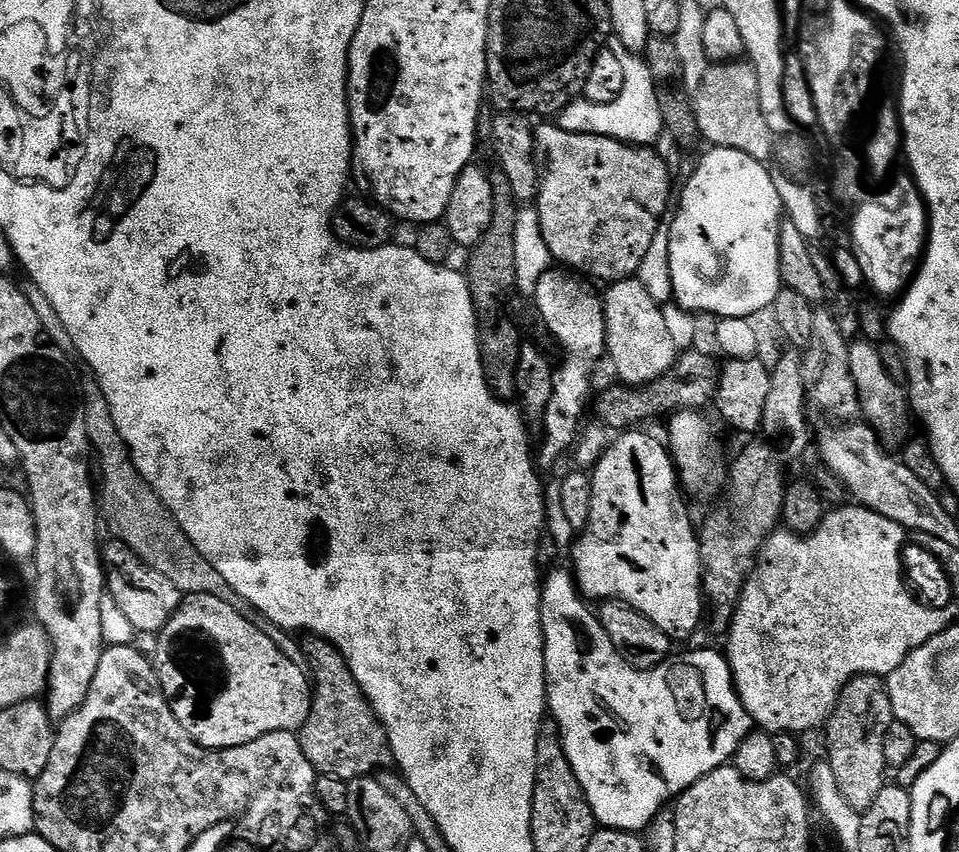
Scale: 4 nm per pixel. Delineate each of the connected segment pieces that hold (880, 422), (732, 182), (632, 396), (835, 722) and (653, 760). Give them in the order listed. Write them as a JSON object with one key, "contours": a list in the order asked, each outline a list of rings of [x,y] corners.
{"contours":[[[[871,339],[870,341],[859,340],[849,343],[848,349],[850,350],[850,374],[854,374],[854,386],[860,403],[860,416],[863,423],[879,436],[885,448],[899,449],[910,436],[908,433],[908,416],[910,420],[908,393],[904,384],[894,382],[894,378],[886,374],[886,366],[882,366],[879,347]]],[[[713,147],[712,152],[704,152],[700,157],[700,163],[693,177],[684,188],[679,189],[680,205],[674,208],[675,216],[670,226],[670,278],[673,282],[673,294],[675,303],[693,314],[705,312],[711,318],[752,318],[755,312],[766,313],[773,307],[776,296],[782,289],[780,283],[780,267],[778,266],[778,234],[780,233],[780,221],[786,205],[778,198],[778,189],[774,186],[774,175],[768,172],[769,165],[762,160],[750,158],[750,154],[742,154],[742,150],[730,150],[729,148]]],[[[684,350],[679,353],[672,367],[662,378],[652,384],[643,385],[642,390],[636,386],[615,386],[608,388],[600,396],[596,404],[599,423],[605,429],[632,430],[643,420],[652,420],[655,416],[671,414],[677,410],[704,410],[715,401],[718,382],[720,381],[721,365],[716,364],[715,355],[707,356],[697,350]]],[[[857,676],[842,690],[840,700],[826,721],[828,752],[826,759],[832,767],[833,778],[846,802],[854,811],[863,814],[886,786],[884,772],[888,768],[882,742],[886,730],[894,723],[887,683],[878,676]]],[[[567,571],[565,572],[552,572],[549,576],[547,573],[540,594],[540,621],[544,627],[544,684],[548,687],[546,708],[551,719],[555,720],[560,728],[560,740],[564,743],[564,753],[582,786],[590,810],[596,815],[597,825],[640,834],[651,824],[652,819],[665,809],[667,804],[664,803],[667,800],[675,801],[680,793],[694,786],[694,782],[698,782],[716,768],[725,767],[738,750],[738,746],[742,746],[745,738],[752,733],[754,725],[750,714],[738,698],[736,687],[732,685],[732,671],[728,665],[728,657],[723,651],[715,652],[712,648],[696,648],[693,652],[682,653],[681,656],[673,655],[656,668],[638,670],[630,666],[626,658],[618,654],[618,650],[614,650],[614,642],[610,642],[606,630],[602,630],[599,615],[593,609],[591,612],[587,608],[589,605],[580,589],[577,588],[575,579]]]]}

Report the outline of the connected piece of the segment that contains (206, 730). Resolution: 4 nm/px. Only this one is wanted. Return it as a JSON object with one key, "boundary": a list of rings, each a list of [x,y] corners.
{"boundary":[[[194,594],[193,596],[184,596],[181,599],[176,613],[166,622],[166,626],[155,637],[156,656],[154,655],[154,667],[156,677],[160,683],[160,688],[164,691],[164,697],[168,700],[170,710],[174,718],[186,730],[186,734],[195,744],[200,744],[204,748],[233,748],[234,746],[246,746],[246,742],[254,742],[254,738],[262,738],[262,734],[271,732],[296,732],[306,722],[306,718],[312,709],[312,685],[310,677],[305,669],[294,666],[282,650],[272,641],[271,635],[266,631],[263,632],[258,625],[252,624],[249,617],[238,614],[228,603],[222,602],[222,598],[214,598],[210,594]]]}

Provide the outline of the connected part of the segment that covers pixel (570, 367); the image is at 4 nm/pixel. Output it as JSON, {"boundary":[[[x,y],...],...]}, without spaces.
{"boundary":[[[551,268],[542,274],[536,286],[535,294],[532,297],[533,303],[551,336],[560,344],[566,357],[563,358],[560,366],[553,371],[554,392],[550,396],[550,403],[546,408],[546,414],[542,421],[544,438],[536,452],[536,460],[541,469],[554,465],[568,449],[575,445],[582,423],[580,420],[586,408],[586,402],[590,394],[590,380],[592,372],[601,358],[605,357],[607,348],[605,346],[605,312],[603,299],[587,285],[589,284],[582,276],[564,268]]]}

